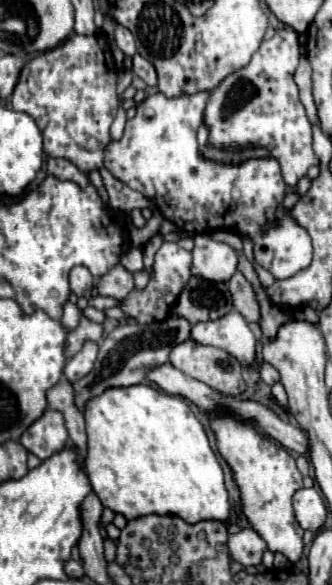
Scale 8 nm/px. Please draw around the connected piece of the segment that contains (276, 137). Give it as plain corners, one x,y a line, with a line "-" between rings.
292,27
276,31
270,41
262,41
260,49
252,55
246,67
228,75
216,91
212,91
204,117
204,123
210,129
208,141
214,147
266,147
268,153
280,161
284,181
290,187
294,187
312,165
316,165
316,155
312,151
312,127
298,99
298,87
292,79
298,61
298,33

